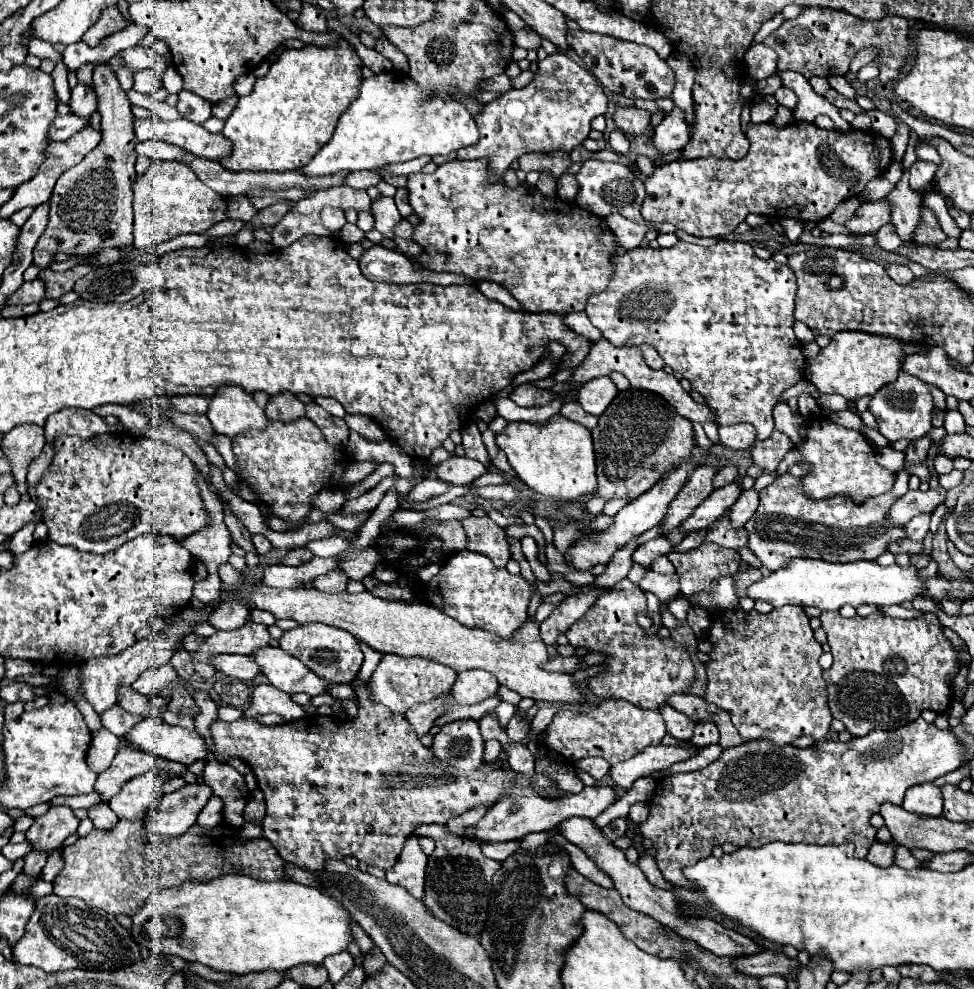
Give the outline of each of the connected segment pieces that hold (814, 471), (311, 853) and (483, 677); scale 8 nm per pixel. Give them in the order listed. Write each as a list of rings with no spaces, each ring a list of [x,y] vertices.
[[[815,418],[807,422],[807,432],[797,444],[797,452],[803,458],[799,466],[807,470],[807,474],[801,478],[803,492],[813,500],[847,496],[855,504],[861,504],[867,498],[885,494],[893,488],[895,474],[877,464],[877,450],[871,446],[871,442],[861,432],[839,426],[827,418]]]
[[[367,686],[355,688],[355,692],[359,698],[357,720],[315,714],[279,726],[265,726],[255,718],[241,718],[235,722],[223,722],[217,718],[211,724],[215,758],[219,762],[241,758],[251,766],[267,802],[263,836],[275,846],[283,860],[293,862],[299,868],[311,872],[323,870],[327,858],[341,860],[351,854],[369,866],[387,870],[395,864],[405,838],[411,836],[419,824],[445,824],[449,818],[475,806],[493,806],[511,788],[531,788],[531,784],[535,784],[535,792],[543,798],[561,798],[565,794],[553,778],[539,772],[533,776],[525,776],[511,768],[499,768],[493,772],[479,770],[471,772],[471,776],[451,772],[447,764],[435,760],[433,752],[419,742],[419,736],[407,724],[405,716],[395,716],[381,704],[371,704],[371,700],[367,700]]]
[[[471,670],[471,672],[461,672],[457,674],[457,680],[451,688],[451,694],[447,696],[447,708],[445,712],[451,712],[457,706],[465,704],[479,704],[485,698],[497,694],[499,682],[495,680],[493,674],[483,672],[483,670]]]

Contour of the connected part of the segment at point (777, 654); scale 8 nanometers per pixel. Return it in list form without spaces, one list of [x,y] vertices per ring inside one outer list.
[[[783,606],[773,608],[769,614],[759,614],[755,610],[743,612],[715,612],[711,616],[713,626],[707,640],[713,644],[711,662],[707,668],[707,690],[705,700],[717,704],[731,714],[731,720],[737,732],[745,740],[771,740],[777,746],[791,744],[795,738],[811,736],[815,742],[827,740],[831,726],[831,710],[827,704],[827,684],[823,680],[823,670],[819,666],[819,656],[823,654],[821,644],[813,638],[809,618],[801,606]]]

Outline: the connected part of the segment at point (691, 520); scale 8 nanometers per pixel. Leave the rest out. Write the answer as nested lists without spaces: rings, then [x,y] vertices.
[[[731,482],[727,484],[725,488],[719,488],[719,490],[713,490],[707,500],[703,500],[689,518],[685,518],[679,526],[681,532],[697,532],[697,530],[703,530],[707,526],[711,526],[717,518],[721,518],[721,514],[731,508],[735,504],[735,500],[739,498],[741,494],[741,488],[739,488],[739,482]]]

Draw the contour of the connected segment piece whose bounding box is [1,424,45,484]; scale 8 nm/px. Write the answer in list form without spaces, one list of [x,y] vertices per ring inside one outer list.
[[[29,424],[29,426],[19,426],[13,428],[9,434],[3,436],[1,448],[7,454],[7,458],[15,464],[15,480],[25,484],[25,474],[27,474],[27,462],[43,452],[45,438],[43,438],[43,428]]]

